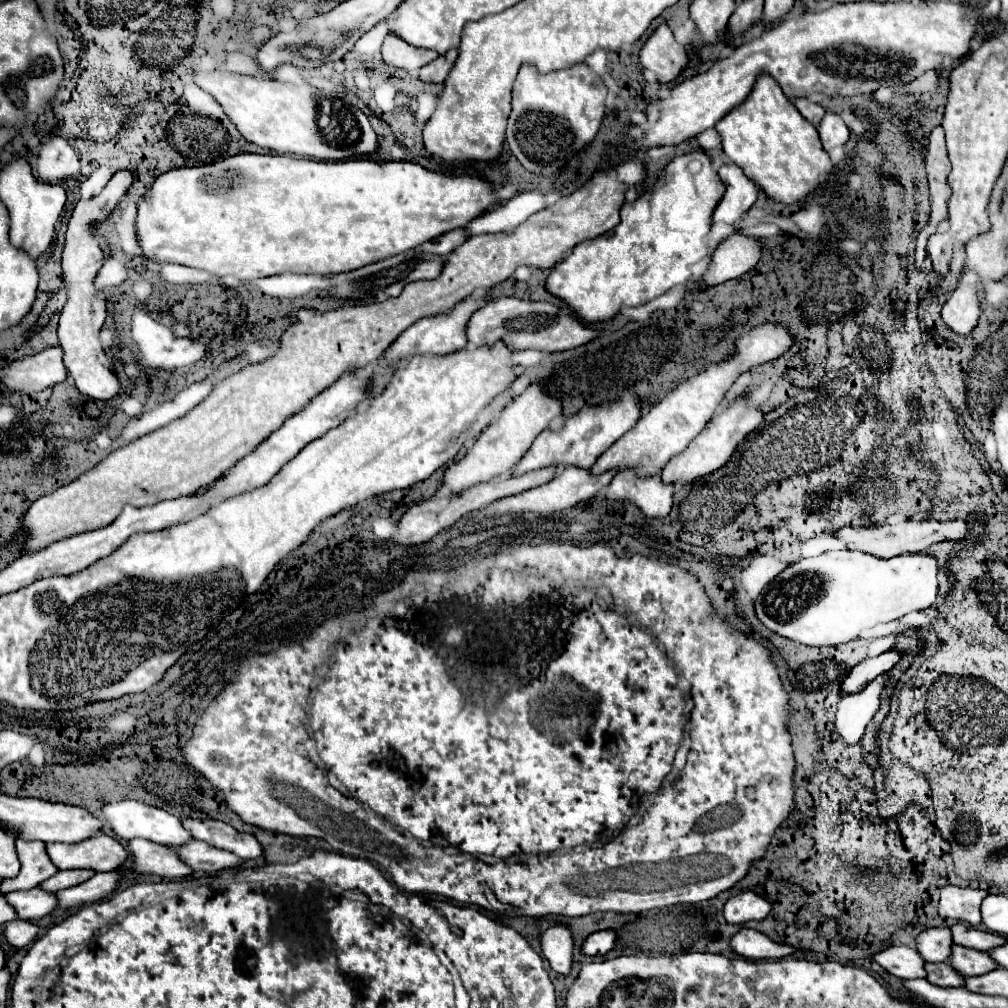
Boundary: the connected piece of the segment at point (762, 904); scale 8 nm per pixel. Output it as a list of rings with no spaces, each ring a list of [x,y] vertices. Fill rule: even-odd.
[[[742,892],[732,896],[724,904],[724,918],[730,924],[744,924],[750,920],[764,920],[770,912],[770,902],[754,892]]]

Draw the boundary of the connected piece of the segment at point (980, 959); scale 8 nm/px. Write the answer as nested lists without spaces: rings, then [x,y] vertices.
[[[952,946],[950,964],[964,976],[980,976],[998,968],[996,960],[988,952],[972,950],[966,946]]]

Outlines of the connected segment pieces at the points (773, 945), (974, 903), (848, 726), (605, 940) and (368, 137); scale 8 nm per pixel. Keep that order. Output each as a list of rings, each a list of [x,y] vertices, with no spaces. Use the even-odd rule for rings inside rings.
[[[742,928],[736,936],[732,936],[730,946],[740,956],[750,958],[750,960],[776,960],[776,958],[786,958],[786,956],[790,956],[790,954],[794,954],[798,950],[798,948],[786,946],[786,944],[778,944],[778,942],[770,940],[768,936],[764,936],[762,932],[748,930],[748,928]]]
[[[944,886],[940,890],[938,914],[942,918],[962,920],[970,926],[978,926],[980,918],[980,902],[988,896],[986,890],[980,888],[958,888],[958,886]]]
[[[884,672],[876,676],[866,688],[846,694],[836,712],[836,730],[840,732],[842,740],[848,744],[856,744],[868,726],[868,722],[874,718],[874,714],[880,708],[880,694],[888,686],[890,672]]]
[[[600,930],[586,938],[582,952],[588,956],[604,956],[616,946],[616,932],[614,930]]]
[[[222,70],[196,72],[194,82],[214,96],[248,142],[278,154],[312,160],[350,160],[376,150],[376,134],[362,110],[350,100],[334,92],[322,92],[308,82],[292,84]]]

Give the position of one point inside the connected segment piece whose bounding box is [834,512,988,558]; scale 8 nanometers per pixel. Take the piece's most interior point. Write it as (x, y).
(885, 540)

